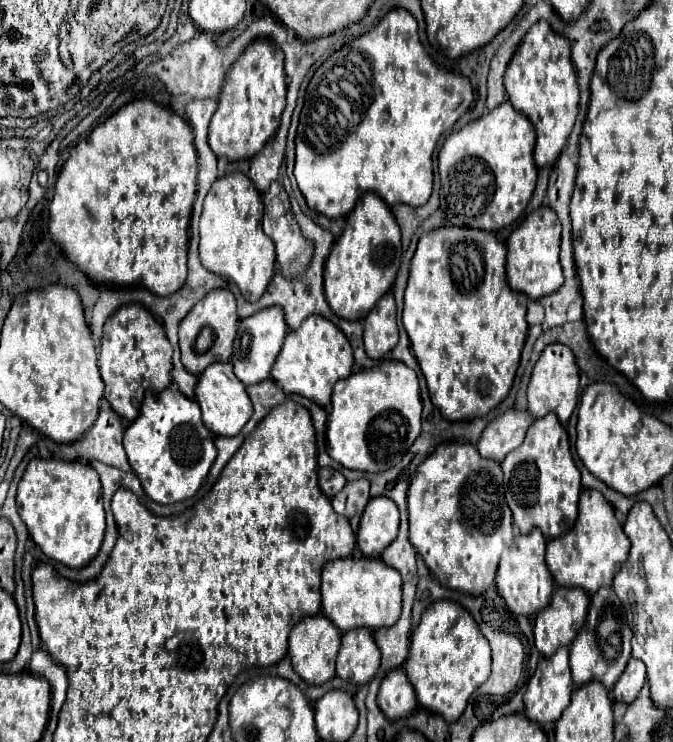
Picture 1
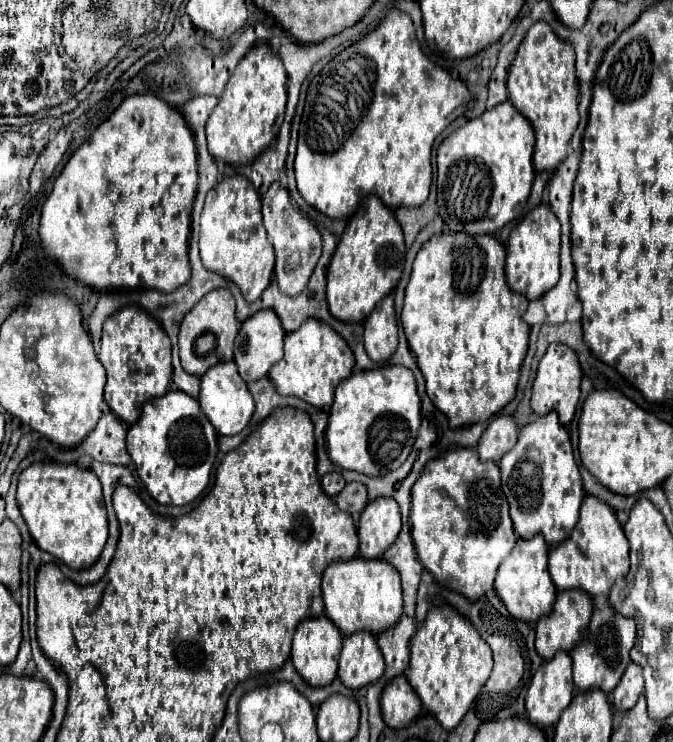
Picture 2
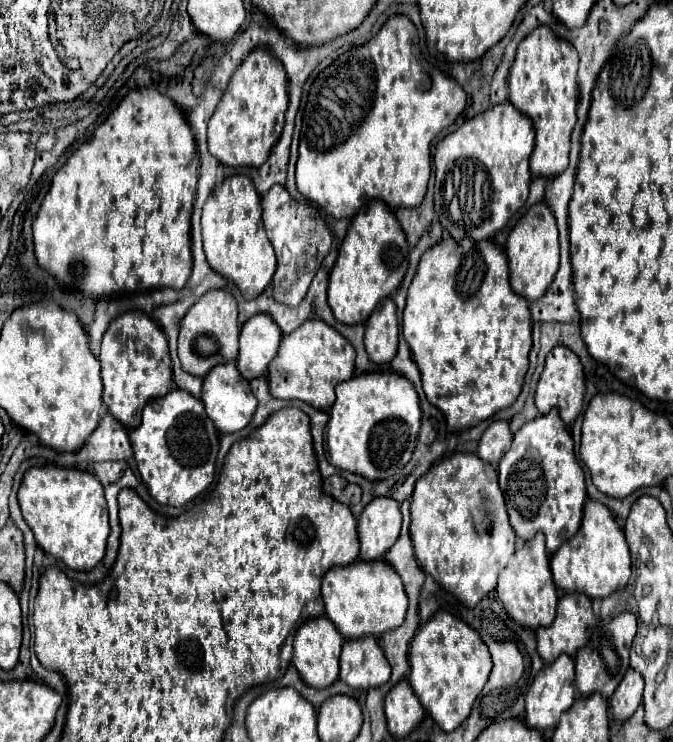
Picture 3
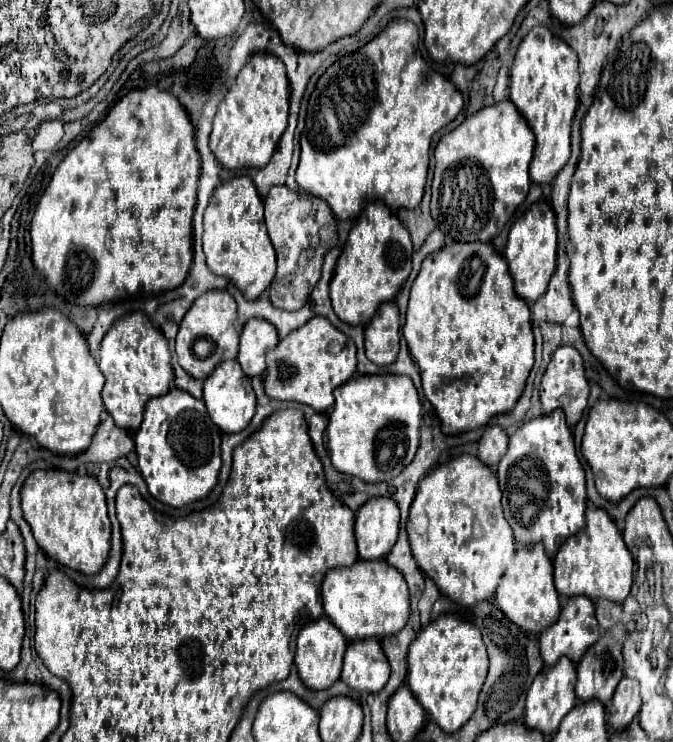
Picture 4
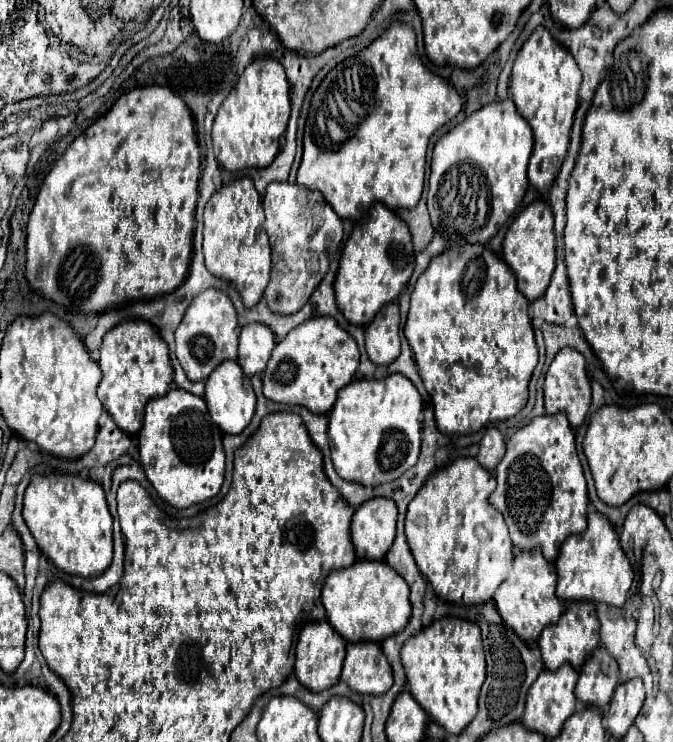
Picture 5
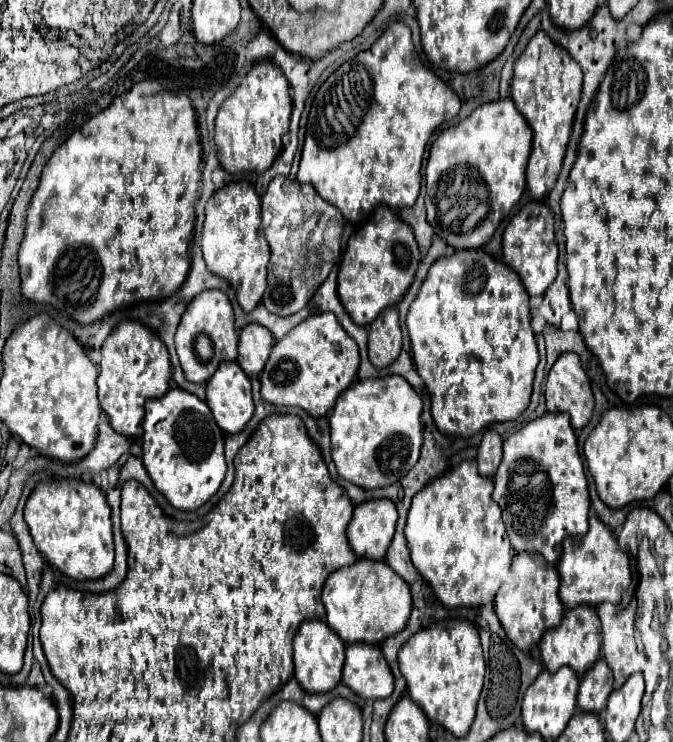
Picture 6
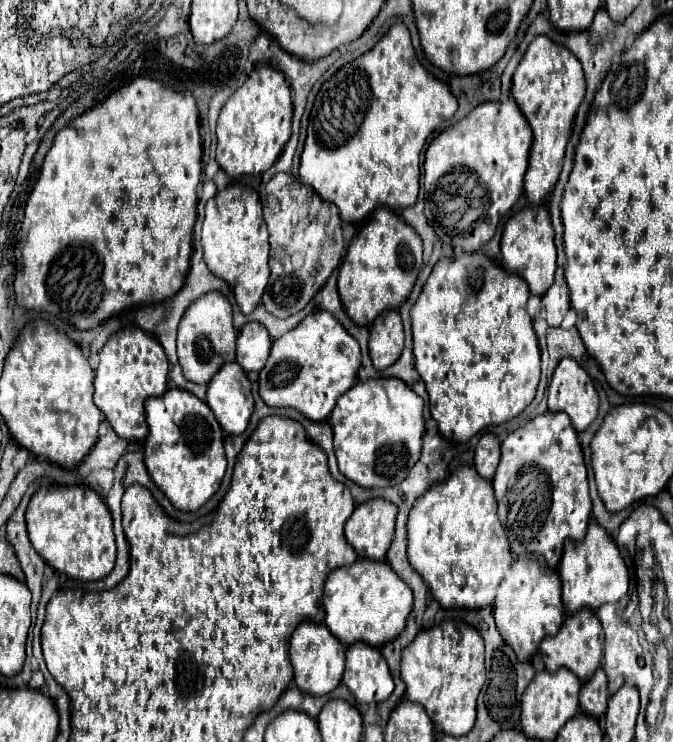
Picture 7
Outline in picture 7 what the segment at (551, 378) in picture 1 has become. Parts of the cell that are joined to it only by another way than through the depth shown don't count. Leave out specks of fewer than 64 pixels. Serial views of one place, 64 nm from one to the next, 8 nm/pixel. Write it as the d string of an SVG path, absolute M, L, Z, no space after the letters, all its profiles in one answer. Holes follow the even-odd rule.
M570 356L554 368L548 384L548 410L566 412L578 432L586 430L598 416L598 394L592 378Z

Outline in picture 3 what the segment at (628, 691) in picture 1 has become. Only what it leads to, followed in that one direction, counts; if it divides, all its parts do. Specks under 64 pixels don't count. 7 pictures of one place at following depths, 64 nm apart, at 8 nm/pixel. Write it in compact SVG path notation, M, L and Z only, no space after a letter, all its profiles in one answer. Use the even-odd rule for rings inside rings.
M632 668L626 672L614 694L610 696L610 708L616 720L624 722L628 720L636 708L642 702L642 690L644 690L644 678L640 672L632 672Z

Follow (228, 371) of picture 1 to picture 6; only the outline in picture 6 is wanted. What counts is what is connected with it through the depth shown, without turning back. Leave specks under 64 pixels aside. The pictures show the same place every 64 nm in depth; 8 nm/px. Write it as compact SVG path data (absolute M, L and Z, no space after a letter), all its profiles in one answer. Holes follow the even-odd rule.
M224 362L210 376L206 404L226 434L238 434L254 414L252 384L238 362Z

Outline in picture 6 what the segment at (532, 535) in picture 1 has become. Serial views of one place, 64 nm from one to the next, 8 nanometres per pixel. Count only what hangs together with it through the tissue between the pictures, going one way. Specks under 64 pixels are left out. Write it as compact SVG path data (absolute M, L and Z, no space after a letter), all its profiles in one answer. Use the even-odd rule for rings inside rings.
M520 552L514 556L512 574L496 592L494 610L504 626L508 638L522 650L530 650L538 644L540 636L560 624L564 614L564 604L558 598L560 576L554 564L548 564L538 552Z

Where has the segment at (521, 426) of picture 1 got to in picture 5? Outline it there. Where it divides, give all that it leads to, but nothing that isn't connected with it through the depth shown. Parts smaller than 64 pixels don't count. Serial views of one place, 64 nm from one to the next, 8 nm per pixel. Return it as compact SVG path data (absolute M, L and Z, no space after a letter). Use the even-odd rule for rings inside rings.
M486 428L484 438L480 442L480 452L478 452L478 462L486 468L486 470L494 470L498 466L498 462L502 460L506 452L506 438L498 428Z

